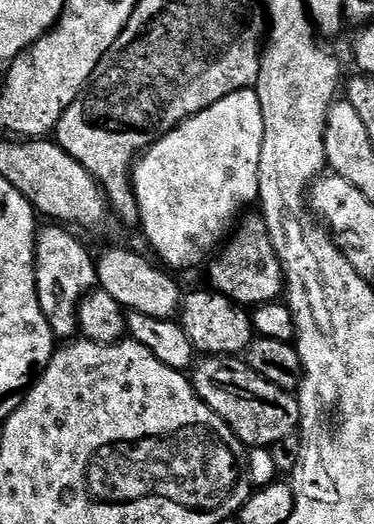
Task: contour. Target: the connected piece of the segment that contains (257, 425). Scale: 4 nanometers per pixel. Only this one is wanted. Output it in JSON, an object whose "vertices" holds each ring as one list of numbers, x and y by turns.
{"vertices":[[202,360,193,367,194,375,190,382,194,385,193,393,199,403,206,406,214,414,219,414,228,425,234,429,235,436,244,444,246,448,270,448,273,442,278,442,287,437,288,430,282,427,284,422,284,410,274,402,266,402,264,399,257,398,246,388,236,384,234,371,229,365,227,367,222,360]]}

